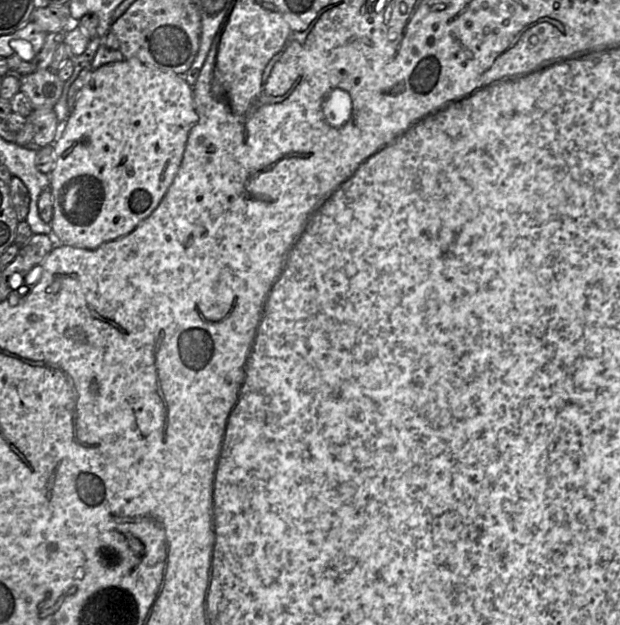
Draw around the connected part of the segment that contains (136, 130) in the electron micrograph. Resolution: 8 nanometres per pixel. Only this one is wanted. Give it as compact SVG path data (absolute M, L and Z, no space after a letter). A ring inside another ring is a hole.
M124 59L93 70L70 116L60 126L59 139L53 144L55 162L49 173L49 188L53 208L51 235L55 242L74 248L97 249L136 230L171 187L196 121L193 88L182 75L162 71L136 59Z

